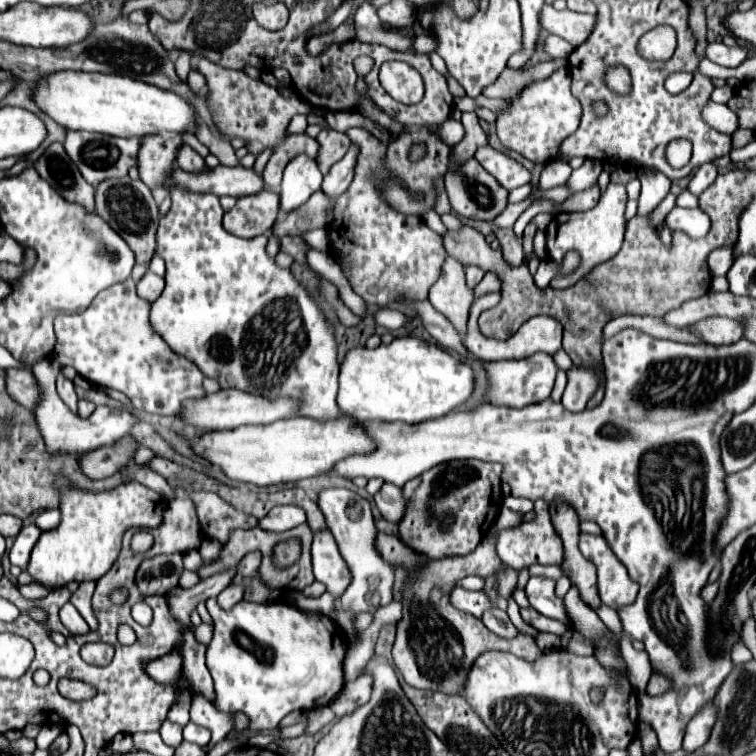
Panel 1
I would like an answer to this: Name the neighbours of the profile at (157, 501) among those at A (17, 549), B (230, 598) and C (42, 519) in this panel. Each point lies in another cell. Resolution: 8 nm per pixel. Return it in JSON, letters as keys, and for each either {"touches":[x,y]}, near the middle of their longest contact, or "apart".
{"A":{"touches":[32,549]},"B":"apart","C":{"touches":[58,522]}}

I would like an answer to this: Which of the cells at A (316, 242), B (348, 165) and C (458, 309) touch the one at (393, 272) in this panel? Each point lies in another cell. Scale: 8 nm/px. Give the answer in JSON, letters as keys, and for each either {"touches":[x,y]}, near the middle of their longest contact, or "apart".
{"A":{"touches":[328,239]},"B":{"touches":[354,170]},"C":{"touches":[438,277]}}

